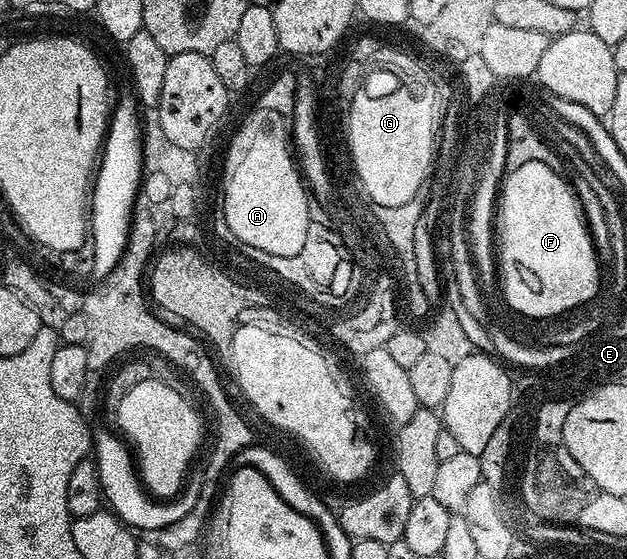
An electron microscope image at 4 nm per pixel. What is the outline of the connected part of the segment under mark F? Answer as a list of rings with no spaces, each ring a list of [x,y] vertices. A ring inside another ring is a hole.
[[[526,162],[507,174],[507,178],[502,178],[497,198],[494,231],[497,273],[501,285],[503,281],[502,300],[547,318],[595,299],[601,284],[601,262],[591,261],[595,242],[568,178],[541,162]]]

